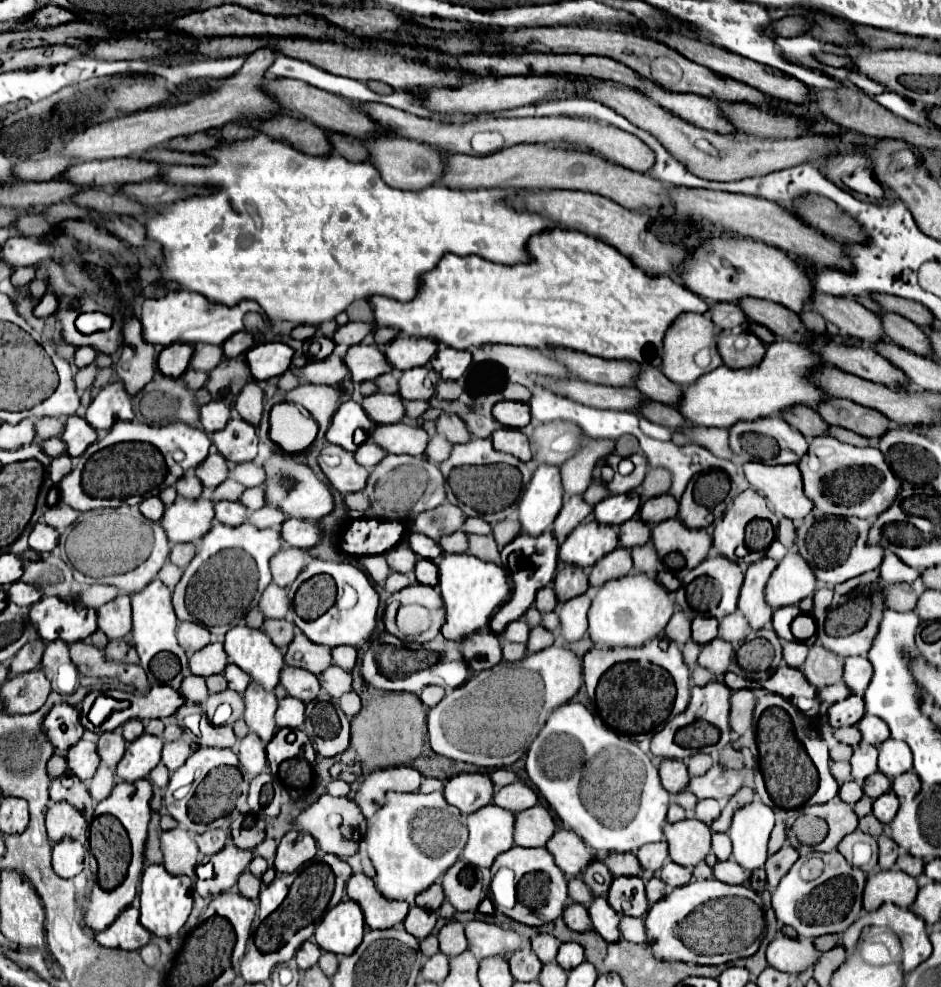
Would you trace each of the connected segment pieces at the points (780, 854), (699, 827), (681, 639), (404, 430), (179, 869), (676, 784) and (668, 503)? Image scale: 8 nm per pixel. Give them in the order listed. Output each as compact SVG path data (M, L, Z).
M785 845L781 847L775 855L771 855L765 863L765 871L767 871L767 883L769 883L769 889L773 889L779 879L791 869L791 865L797 861L799 853L791 847L791 845Z
M683 819L663 827L669 843L669 857L683 867L695 867L711 849L711 829L697 819Z
M677 609L677 611L673 613L673 617L671 617L671 621L667 623L665 637L667 637L669 641L677 643L679 647L683 647L685 641L691 639L691 617L689 617L685 611Z
M403 421L391 425L377 425L369 439L375 441L387 453L405 453L405 455L423 455L429 435L421 427L407 425Z
M171 829L161 833L161 851L163 867L175 876L195 874L195 868L201 862L201 854L193 839L187 837L183 829Z
M663 759L659 763L659 777L663 787L669 793L679 793L687 787L689 783L689 775L687 775L687 767L683 761L679 759Z
M659 495L653 499L647 499L641 509L639 509L639 519L649 523L649 525L657 525L659 521L667 521L677 517L677 501L671 495Z

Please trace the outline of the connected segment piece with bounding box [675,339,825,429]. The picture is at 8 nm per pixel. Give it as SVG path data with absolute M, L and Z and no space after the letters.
M777 339L767 347L767 353L759 367L735 371L721 365L683 389L683 401L679 401L679 405L675 407L691 425L727 429L741 419L753 421L759 417L779 415L783 409L789 409L797 403L815 407L821 399L825 399L825 395L807 379L807 373L819 363L823 363L821 357L801 343Z

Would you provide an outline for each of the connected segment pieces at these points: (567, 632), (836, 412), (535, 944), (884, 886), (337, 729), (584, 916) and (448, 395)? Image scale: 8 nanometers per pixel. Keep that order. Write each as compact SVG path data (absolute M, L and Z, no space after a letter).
M587 593L565 601L559 607L559 633L567 643L579 641L587 631L587 611L591 605L591 597Z
M827 397L827 401L815 409L829 425L845 427L863 437L881 437L889 429L889 419L883 413L847 399Z
M541 933L531 941L531 947L535 951L535 955L541 959L541 963L551 963L557 957L557 949L559 949L559 941L555 941L555 937L551 937L549 933Z
M887 869L871 875L863 893L863 907L875 911L881 903L895 903L899 907L911 907L915 903L919 885L901 869Z
M313 701L307 705L307 721L301 729L309 735L315 751L323 757L339 755L349 745L349 721L329 701Z
M579 903L567 905L567 909L563 911L563 919L565 919L567 927L573 929L573 931L579 931L579 933L581 933L581 931L589 931L589 929L591 929L589 913L587 913L587 909L585 909L583 905L579 905Z
M439 381L437 389L435 389L435 397L437 399L447 399L453 401L461 395L461 387L455 381Z

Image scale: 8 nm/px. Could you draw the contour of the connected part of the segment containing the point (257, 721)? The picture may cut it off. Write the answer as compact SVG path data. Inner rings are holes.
M249 683L247 691L243 693L243 701L245 701L245 723L247 727L257 733L265 743L271 741L271 737L275 735L275 711L277 711L277 697L273 693L263 691L263 687L259 683Z

